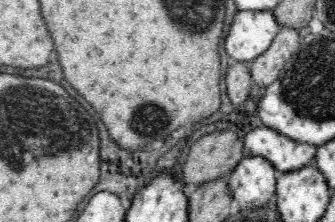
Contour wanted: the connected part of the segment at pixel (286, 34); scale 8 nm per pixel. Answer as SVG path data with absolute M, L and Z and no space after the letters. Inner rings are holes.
M283 26L273 44L249 63L252 82L266 88L277 80L285 63L298 50L303 34Z

